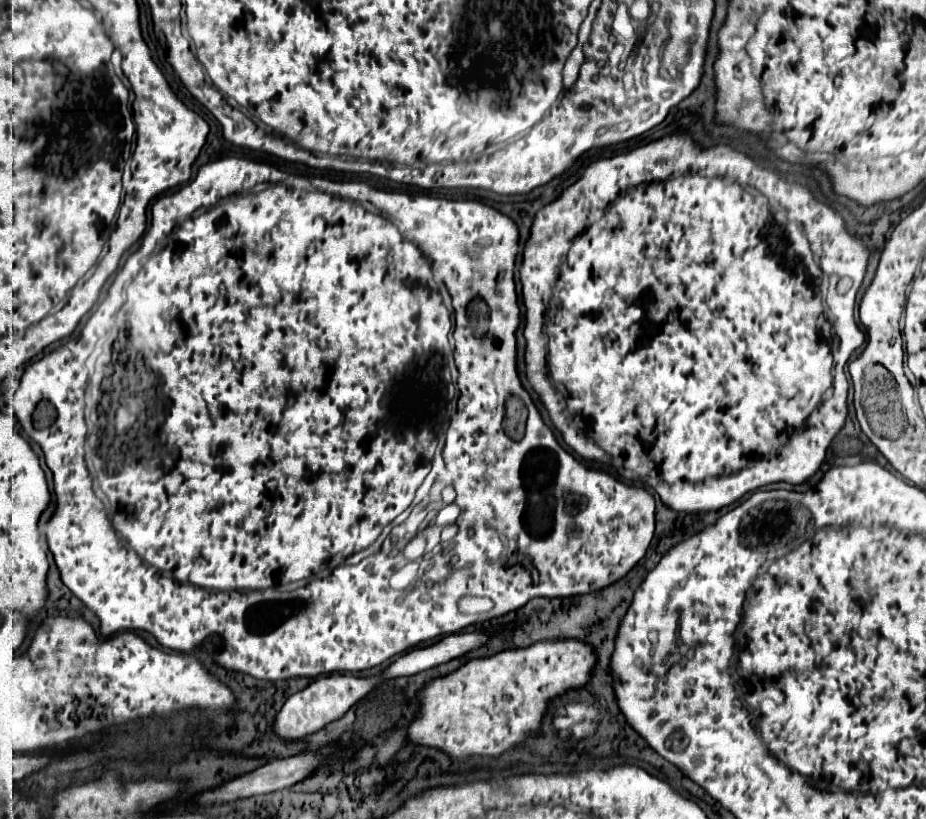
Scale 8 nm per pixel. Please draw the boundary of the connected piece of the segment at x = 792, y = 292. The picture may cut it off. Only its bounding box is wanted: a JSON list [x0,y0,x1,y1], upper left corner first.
[520,132,870,512]

